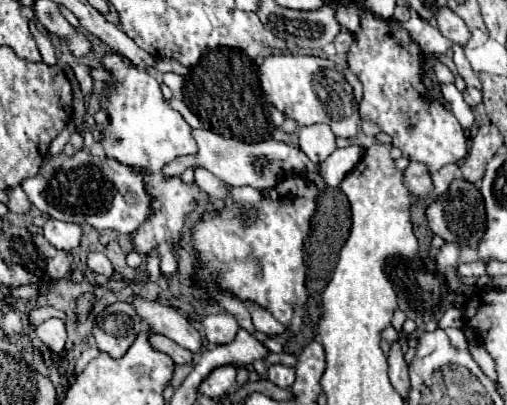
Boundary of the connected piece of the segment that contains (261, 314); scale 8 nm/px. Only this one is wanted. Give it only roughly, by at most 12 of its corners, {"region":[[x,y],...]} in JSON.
{"region":[[251,307],[255,329],[267,335],[279,335],[287,327],[269,311]]}

